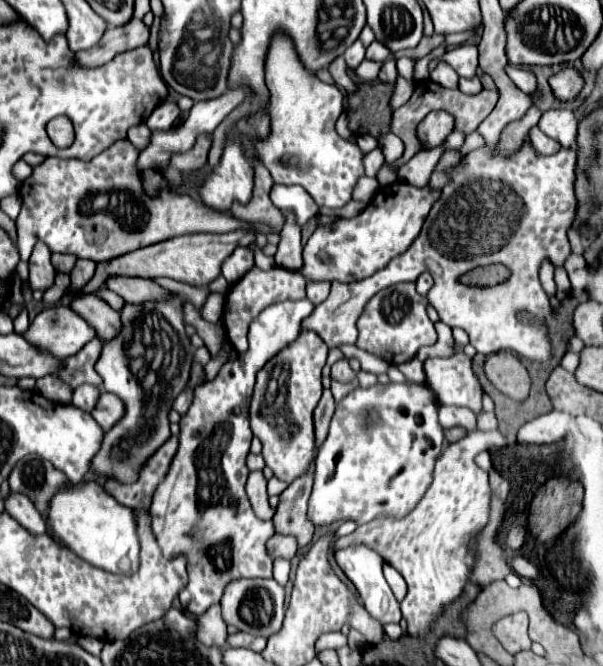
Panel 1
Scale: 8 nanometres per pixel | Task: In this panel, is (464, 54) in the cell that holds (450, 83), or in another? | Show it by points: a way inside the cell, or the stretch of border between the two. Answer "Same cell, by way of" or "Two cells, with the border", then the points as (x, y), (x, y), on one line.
Two cells, with the border (430, 73), (433, 69), (436, 69), (439, 62), (443, 62), (451, 66), (452, 70), (455, 70), (460, 78)

